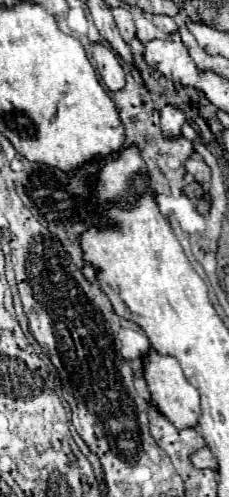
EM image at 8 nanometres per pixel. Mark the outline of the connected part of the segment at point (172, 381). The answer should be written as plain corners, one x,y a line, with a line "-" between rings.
154,350
148,354
146,360
148,360
148,366
144,370
144,380
148,384
152,400
156,402
156,408
176,428
194,428
198,424
198,418
200,418
200,396
198,396
198,390
184,378
178,360
172,356
160,356

